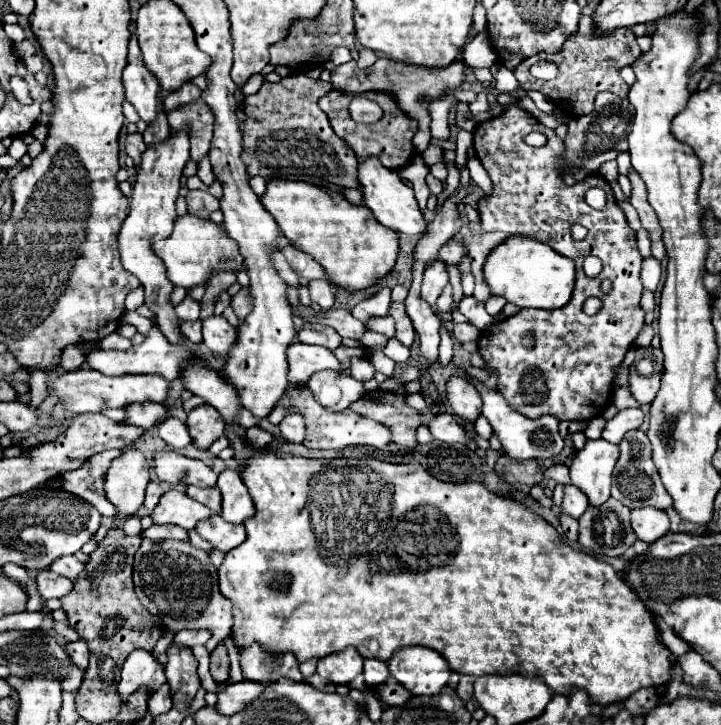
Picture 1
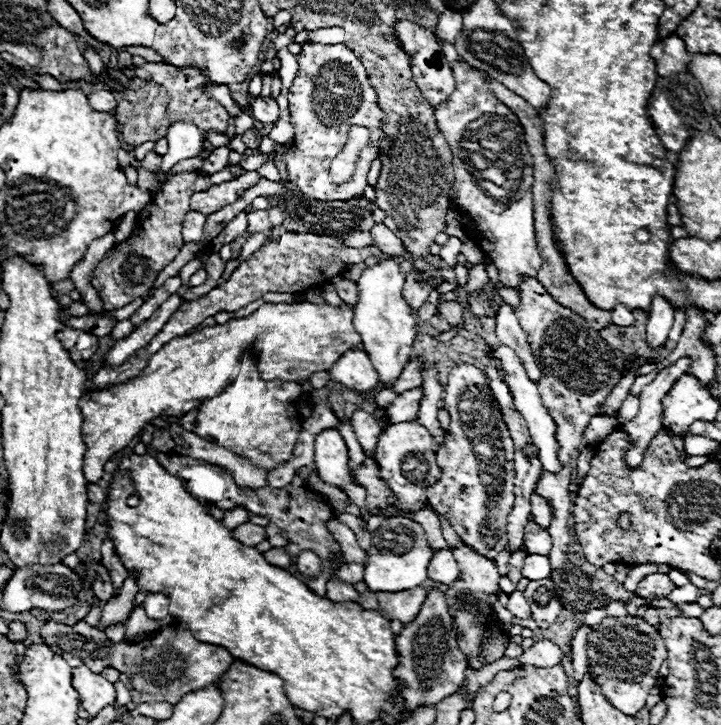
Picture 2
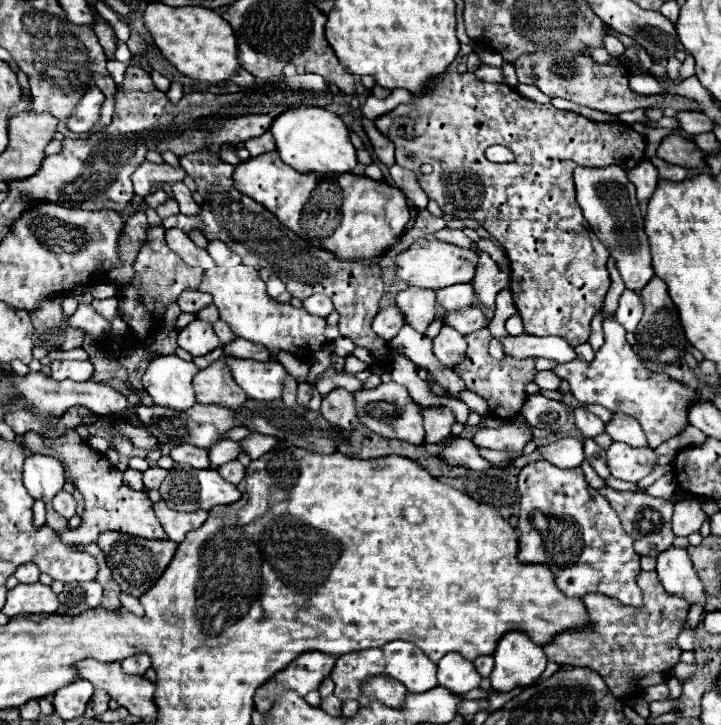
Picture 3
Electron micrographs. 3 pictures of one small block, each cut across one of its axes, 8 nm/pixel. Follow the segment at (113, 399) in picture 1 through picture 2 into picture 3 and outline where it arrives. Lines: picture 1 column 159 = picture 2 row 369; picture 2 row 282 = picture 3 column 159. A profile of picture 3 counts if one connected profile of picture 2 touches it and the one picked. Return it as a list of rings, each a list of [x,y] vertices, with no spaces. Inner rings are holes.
[[[176,354],[158,356],[150,362],[142,376],[142,384],[156,404],[184,410],[196,404],[192,390],[192,378],[196,372],[198,368],[194,362],[186,362]]]

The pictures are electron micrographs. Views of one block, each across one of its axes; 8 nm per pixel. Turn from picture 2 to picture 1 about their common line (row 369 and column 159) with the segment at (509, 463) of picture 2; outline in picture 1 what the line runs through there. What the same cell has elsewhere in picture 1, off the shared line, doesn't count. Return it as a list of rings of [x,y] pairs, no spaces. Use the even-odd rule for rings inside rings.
[[[158,452],[154,458],[154,472],[164,482],[194,484],[198,488],[212,488],[218,478],[202,460],[192,460],[178,452]]]

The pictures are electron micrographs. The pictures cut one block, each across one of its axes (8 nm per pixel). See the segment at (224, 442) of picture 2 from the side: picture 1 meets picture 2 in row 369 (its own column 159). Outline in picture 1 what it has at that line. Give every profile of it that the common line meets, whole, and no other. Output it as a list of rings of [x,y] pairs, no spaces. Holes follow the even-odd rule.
[[[192,214],[176,218],[174,232],[164,240],[154,242],[152,248],[156,256],[162,258],[162,262],[166,264],[168,280],[174,286],[184,286],[188,290],[208,284],[208,280],[220,272],[238,272],[244,268],[244,260],[238,252],[236,240],[232,240],[220,224],[196,218]]]

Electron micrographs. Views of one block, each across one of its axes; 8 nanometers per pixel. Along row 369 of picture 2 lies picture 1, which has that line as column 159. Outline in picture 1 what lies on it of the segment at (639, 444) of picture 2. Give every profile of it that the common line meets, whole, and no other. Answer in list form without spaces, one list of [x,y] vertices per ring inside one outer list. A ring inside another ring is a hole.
[[[134,650],[122,666],[122,674],[120,674],[116,692],[122,700],[122,704],[126,704],[128,698],[138,688],[148,688],[150,692],[156,692],[164,682],[166,682],[166,676],[164,676],[162,664],[158,664],[150,652]]]

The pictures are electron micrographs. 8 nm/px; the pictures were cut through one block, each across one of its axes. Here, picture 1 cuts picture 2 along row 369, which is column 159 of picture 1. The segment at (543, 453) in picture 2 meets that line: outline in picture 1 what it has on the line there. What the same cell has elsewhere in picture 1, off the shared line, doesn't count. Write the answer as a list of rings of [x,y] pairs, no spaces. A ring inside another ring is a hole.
[[[168,490],[162,494],[158,506],[152,510],[154,524],[178,524],[184,530],[192,530],[196,522],[212,516],[212,510],[192,500],[182,490]]]

